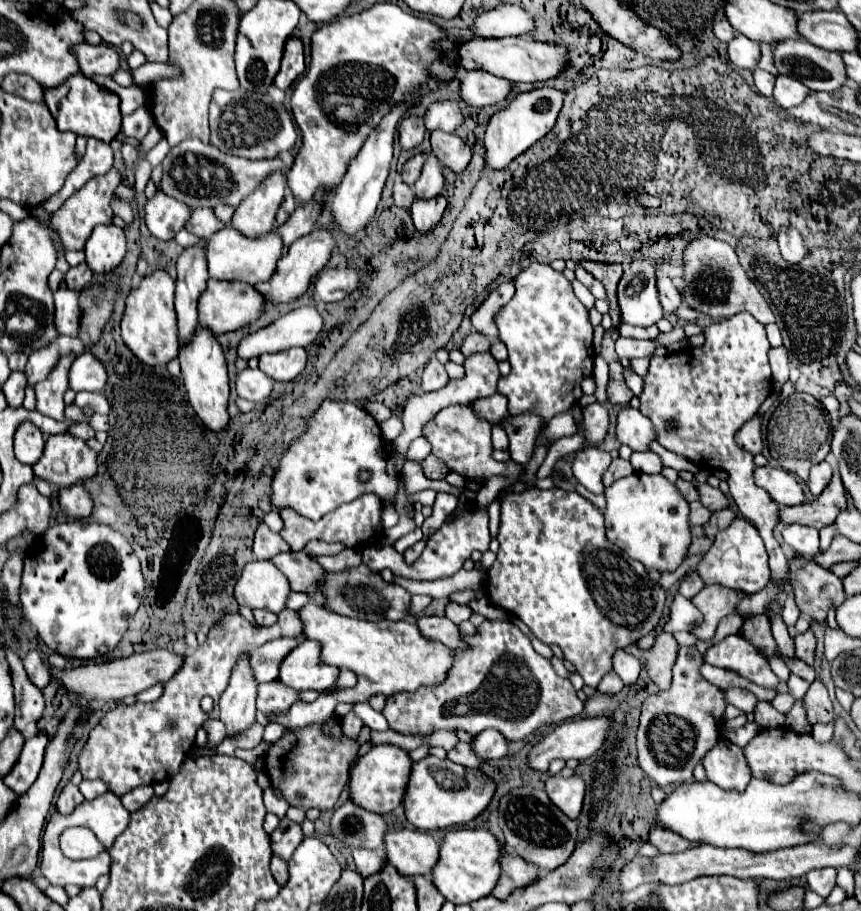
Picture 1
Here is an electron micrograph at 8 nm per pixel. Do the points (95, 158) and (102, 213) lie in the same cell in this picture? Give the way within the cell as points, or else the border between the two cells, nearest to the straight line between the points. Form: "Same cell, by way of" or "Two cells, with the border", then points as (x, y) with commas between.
Two cells, with the border (51, 213), (59, 210), (62, 204), (68, 198), (71, 198), (72, 194), (81, 190), (86, 182), (89, 182), (96, 176), (107, 174), (113, 168)

